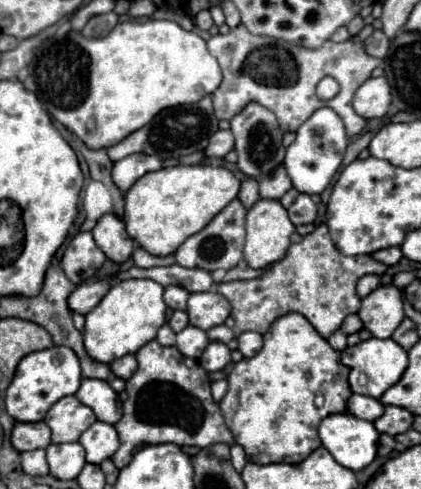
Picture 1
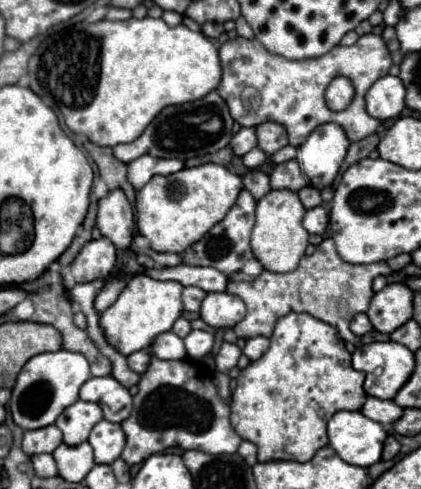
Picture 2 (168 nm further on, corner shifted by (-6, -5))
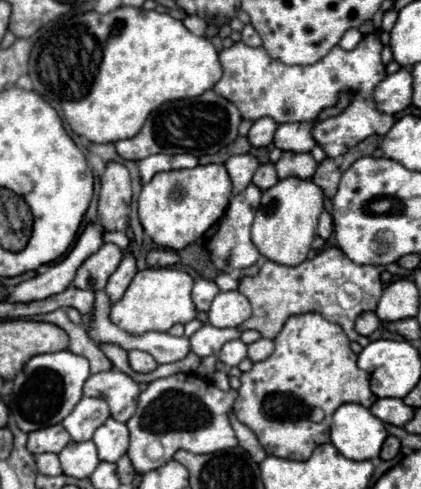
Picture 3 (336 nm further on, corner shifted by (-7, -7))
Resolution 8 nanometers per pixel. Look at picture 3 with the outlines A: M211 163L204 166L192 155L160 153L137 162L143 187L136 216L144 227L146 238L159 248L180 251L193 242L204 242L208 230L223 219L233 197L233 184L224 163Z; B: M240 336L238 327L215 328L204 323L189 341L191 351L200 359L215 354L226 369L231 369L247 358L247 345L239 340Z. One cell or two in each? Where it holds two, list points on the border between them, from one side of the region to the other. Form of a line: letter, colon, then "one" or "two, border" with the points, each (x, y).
A: two, border (201, 163), (191, 168), (158, 171), (143, 185)
B: two, border (238, 339), (228, 341), (216, 354)

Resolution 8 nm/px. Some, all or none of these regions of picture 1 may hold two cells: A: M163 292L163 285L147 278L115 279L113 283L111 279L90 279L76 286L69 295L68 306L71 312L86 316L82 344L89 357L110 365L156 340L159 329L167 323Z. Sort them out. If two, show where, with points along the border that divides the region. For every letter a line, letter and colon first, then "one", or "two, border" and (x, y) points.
A: two, border (112, 283), (100, 301), (86, 316)

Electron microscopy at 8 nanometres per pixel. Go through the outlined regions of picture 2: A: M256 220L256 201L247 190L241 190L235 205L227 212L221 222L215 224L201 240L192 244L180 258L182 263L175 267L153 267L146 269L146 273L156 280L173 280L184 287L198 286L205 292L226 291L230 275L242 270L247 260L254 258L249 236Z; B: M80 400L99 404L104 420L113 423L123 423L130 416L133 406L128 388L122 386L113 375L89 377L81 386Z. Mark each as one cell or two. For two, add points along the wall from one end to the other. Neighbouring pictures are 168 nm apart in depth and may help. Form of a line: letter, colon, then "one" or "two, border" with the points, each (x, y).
A: two, border (182, 263), (212, 266), (229, 276)
B: one

